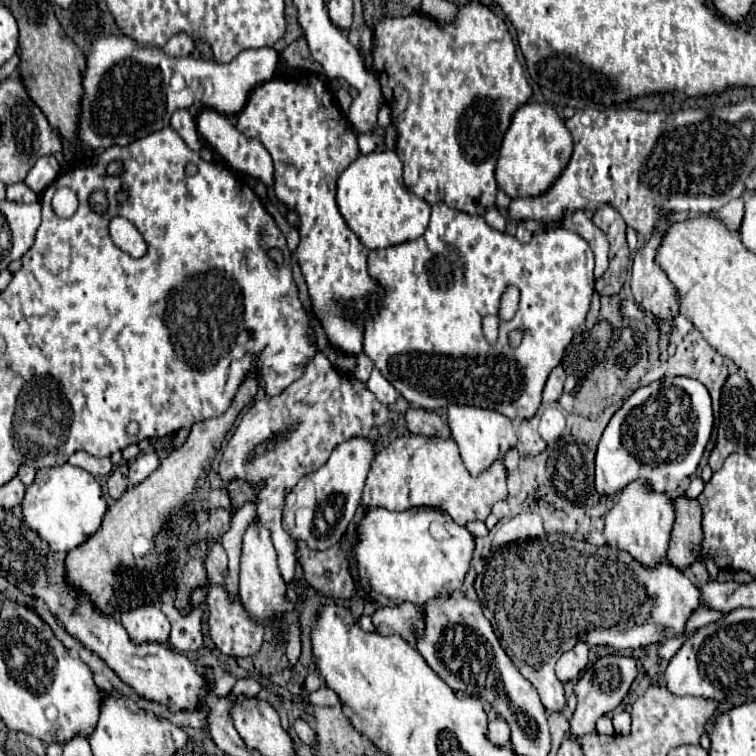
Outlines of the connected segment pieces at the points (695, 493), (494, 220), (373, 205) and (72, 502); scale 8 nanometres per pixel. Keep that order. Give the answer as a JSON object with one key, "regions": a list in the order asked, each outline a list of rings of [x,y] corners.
{"regions":[[[[694,476],[692,478],[692,482],[690,482],[690,486],[688,486],[688,490],[686,490],[686,498],[688,500],[696,500],[700,494],[702,494],[702,490],[704,490],[704,482],[698,478],[698,476]]],[[[492,206],[492,208],[488,208],[488,210],[486,210],[484,220],[486,220],[492,228],[498,228],[498,230],[504,230],[504,226],[506,226],[506,218],[498,212],[498,208],[496,208],[496,206]]],[[[392,150],[360,154],[338,178],[336,202],[348,228],[370,248],[388,248],[422,236],[430,222],[430,204],[402,184],[402,162]]],[[[68,462],[62,466],[38,470],[36,480],[26,488],[22,502],[26,526],[34,528],[34,532],[38,532],[54,552],[70,552],[84,544],[92,534],[100,530],[106,510],[108,504],[96,478]]]]}

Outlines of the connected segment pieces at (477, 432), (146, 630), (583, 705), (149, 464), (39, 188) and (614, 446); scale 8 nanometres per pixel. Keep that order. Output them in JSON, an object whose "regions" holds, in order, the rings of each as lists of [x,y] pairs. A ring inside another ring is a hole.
{"regions":[[[[452,404],[448,408],[448,426],[452,430],[454,442],[460,448],[460,456],[464,460],[466,470],[474,476],[488,470],[496,460],[504,460],[504,454],[500,450],[502,440],[518,442],[518,436],[516,436],[512,422],[498,412],[490,412],[490,410],[484,410],[484,408],[470,408],[470,406]]],[[[144,604],[128,612],[120,612],[118,620],[124,624],[134,642],[160,642],[164,644],[170,634],[170,622],[164,612],[154,604]]],[[[612,654],[612,656],[604,656],[600,660],[596,660],[586,672],[584,676],[578,680],[578,684],[574,686],[574,692],[578,696],[578,708],[570,720],[570,730],[572,734],[590,734],[594,732],[596,720],[608,712],[612,712],[622,698],[628,694],[630,684],[634,682],[634,678],[638,676],[642,668],[642,662],[638,658],[632,656],[620,656],[620,654]]],[[[142,452],[134,460],[130,460],[130,474],[128,474],[130,486],[146,480],[158,468],[158,464],[160,464],[160,460],[154,452]]],[[[50,154],[50,156],[42,156],[42,158],[32,166],[32,170],[28,172],[24,184],[30,186],[36,194],[42,194],[42,192],[56,180],[58,172],[60,172],[60,164],[58,164],[56,156],[52,156],[52,154]]],[[[662,378],[648,386],[638,388],[622,408],[612,416],[606,426],[598,452],[596,452],[596,488],[600,494],[614,496],[626,484],[636,478],[642,478],[656,492],[672,492],[682,478],[688,478],[696,472],[698,462],[712,438],[714,416],[712,416],[712,398],[708,388],[692,378]]]]}

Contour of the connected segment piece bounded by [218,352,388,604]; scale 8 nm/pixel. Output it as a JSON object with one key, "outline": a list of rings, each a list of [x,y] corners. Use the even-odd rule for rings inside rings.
{"outline":[[[314,354],[304,366],[302,378],[284,388],[278,396],[258,398],[250,410],[242,416],[234,436],[224,448],[218,476],[222,480],[244,478],[257,483],[256,519],[272,534],[274,548],[278,552],[278,568],[288,584],[286,600],[296,604],[298,596],[290,588],[294,580],[294,540],[282,528],[284,498],[290,488],[298,484],[310,472],[316,472],[330,456],[330,452],[350,440],[352,436],[368,436],[372,426],[380,426],[388,420],[388,408],[382,406],[372,392],[364,388],[364,382],[346,378],[336,372],[324,354]],[[262,484],[262,485],[261,485]]]}

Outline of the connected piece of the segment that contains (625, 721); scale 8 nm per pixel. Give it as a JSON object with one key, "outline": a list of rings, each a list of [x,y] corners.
{"outline":[[[624,710],[624,712],[614,714],[612,722],[614,722],[614,730],[616,730],[616,734],[626,734],[626,732],[630,732],[630,712]]]}

